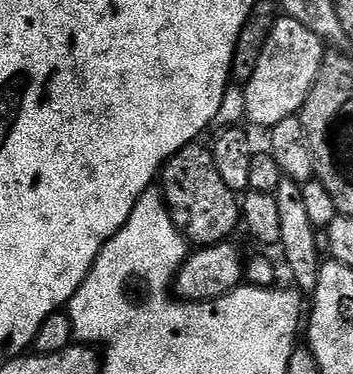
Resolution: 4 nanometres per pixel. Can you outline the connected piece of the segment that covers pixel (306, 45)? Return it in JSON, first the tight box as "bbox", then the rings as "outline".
{"bbox":[243,16,324,128],"outline":[[[286,16],[276,17],[269,40],[265,40],[261,60],[257,60],[257,72],[253,72],[243,90],[246,121],[270,128],[281,124],[281,120],[296,117],[317,80],[317,72],[321,72],[324,53],[323,39],[309,32],[305,24],[297,24],[297,20]]]}

